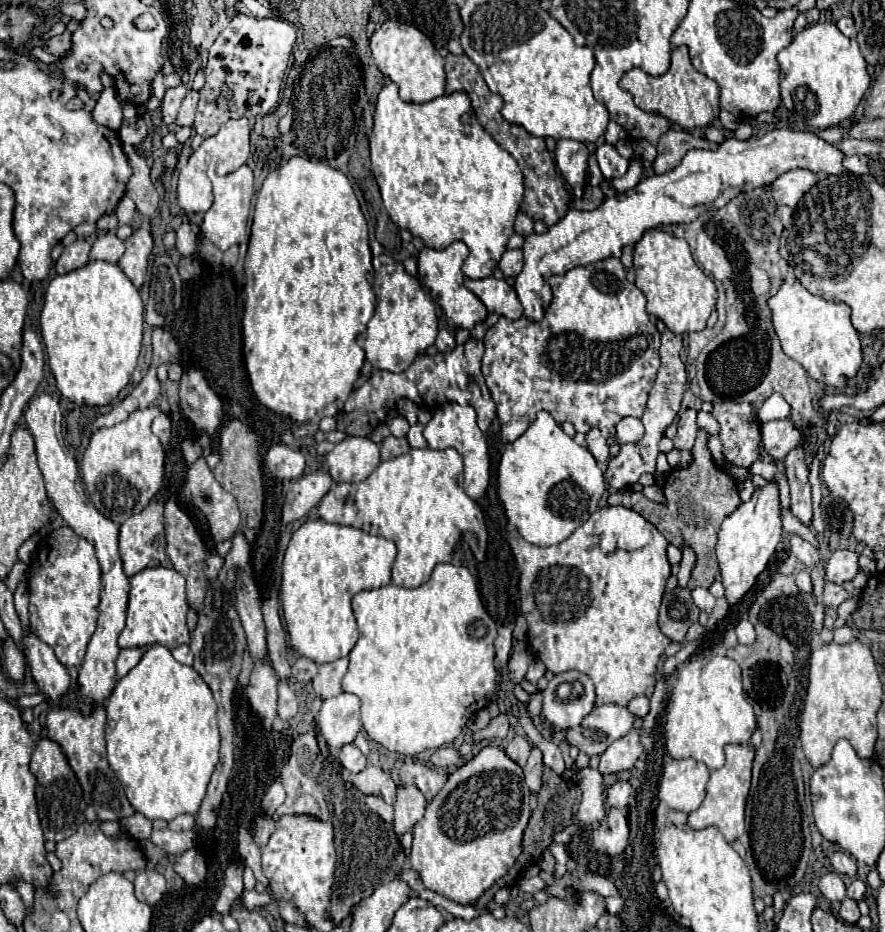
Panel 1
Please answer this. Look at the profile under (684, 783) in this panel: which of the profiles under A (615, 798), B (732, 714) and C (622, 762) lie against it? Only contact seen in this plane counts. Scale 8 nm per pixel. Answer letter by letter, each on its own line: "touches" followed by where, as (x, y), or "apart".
A: apart
B: touches (691, 758)
C: apart

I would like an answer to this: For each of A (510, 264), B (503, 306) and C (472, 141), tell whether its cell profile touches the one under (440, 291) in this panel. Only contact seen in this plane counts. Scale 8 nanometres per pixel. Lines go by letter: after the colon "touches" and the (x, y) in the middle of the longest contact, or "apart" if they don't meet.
A: apart
B: touches (475, 296)
C: touches (448, 246)

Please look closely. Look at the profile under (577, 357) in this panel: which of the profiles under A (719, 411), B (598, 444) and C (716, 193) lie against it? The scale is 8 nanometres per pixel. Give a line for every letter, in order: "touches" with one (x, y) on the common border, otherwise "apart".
A: apart
B: touches (597, 429)
C: touches (551, 287)

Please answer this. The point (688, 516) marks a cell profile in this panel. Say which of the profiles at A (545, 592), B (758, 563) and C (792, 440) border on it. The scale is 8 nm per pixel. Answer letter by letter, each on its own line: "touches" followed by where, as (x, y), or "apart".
A: touches (643, 518)
B: touches (717, 533)
C: apart

